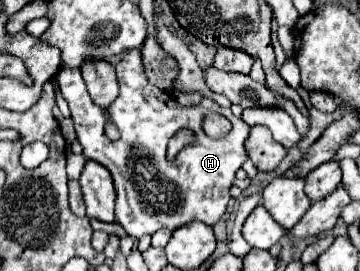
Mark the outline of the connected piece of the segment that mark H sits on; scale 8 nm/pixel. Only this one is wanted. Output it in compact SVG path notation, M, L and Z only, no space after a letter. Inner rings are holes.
M128 50L122 60L116 66L116 80L120 86L120 94L118 100L114 100L114 104L108 108L108 114L102 112L96 104L92 104L88 92L86 92L86 84L82 80L80 68L64 68L60 70L60 74L56 76L60 90L64 94L64 98L68 100L70 112L72 112L72 120L74 120L74 128L76 128L76 136L84 148L84 154L90 160L100 162L104 168L110 170L112 180L114 180L114 188L116 188L116 222L134 238L140 238L144 234L154 234L156 230L168 228L168 230L176 230L180 226L186 226L190 222L204 222L208 226L214 226L226 212L228 200L230 200L230 184L234 180L236 170L242 166L242 162L246 160L246 150L244 150L244 140L248 138L248 124L244 124L242 118L236 118L232 114L230 108L222 108L218 106L214 100L210 98L202 98L202 102L198 106L180 106L176 102L176 98L160 88L156 88L154 84L148 82L146 72L144 72L144 64L142 64L142 56L140 50ZM206 110L218 110L224 112L226 118L230 118L232 122L232 130L224 136L224 138L208 138L202 130L202 118L206 114ZM106 118L112 118L114 124L118 126L120 138L118 140L110 140L104 132L104 124ZM182 128L188 128L196 140L188 146L184 146L176 158L170 162L166 158L166 146L168 140Z

